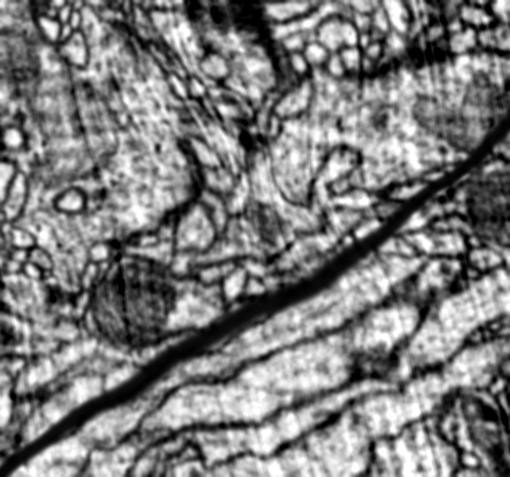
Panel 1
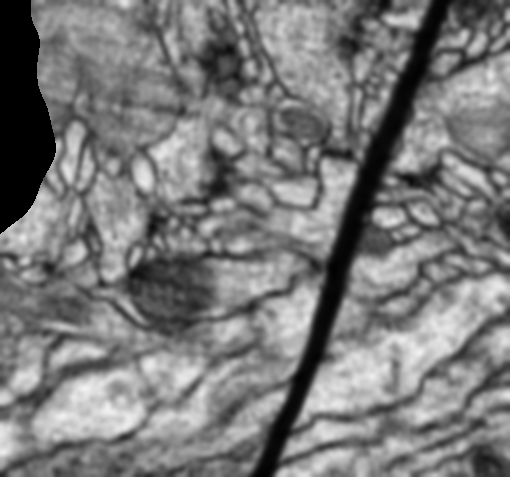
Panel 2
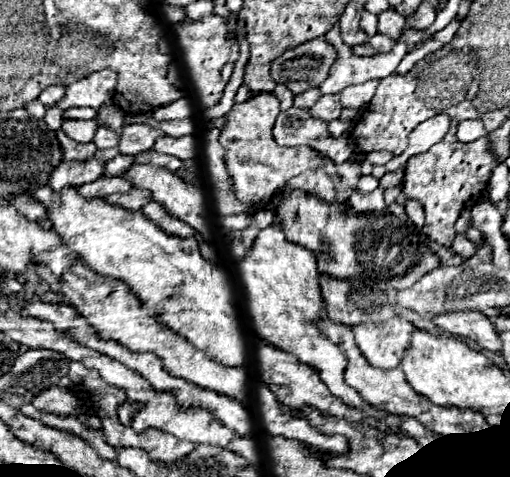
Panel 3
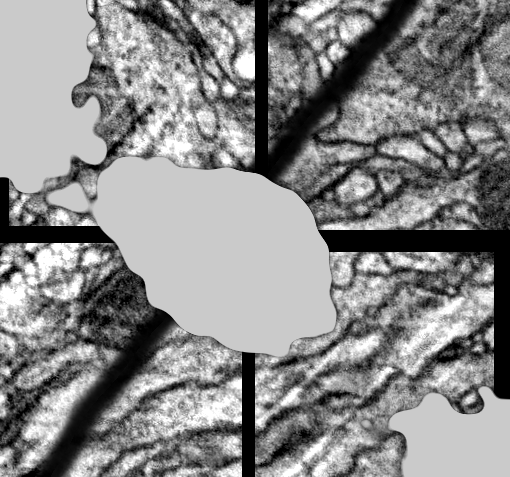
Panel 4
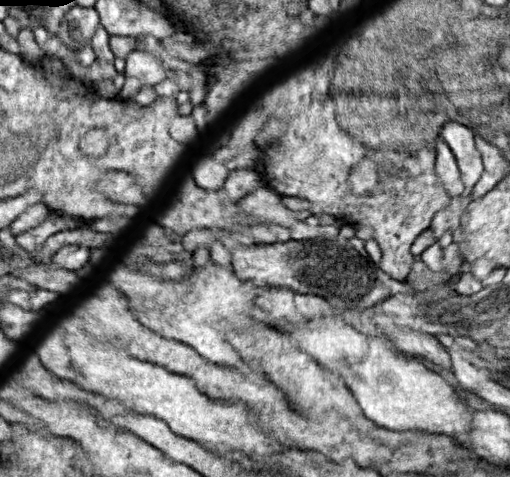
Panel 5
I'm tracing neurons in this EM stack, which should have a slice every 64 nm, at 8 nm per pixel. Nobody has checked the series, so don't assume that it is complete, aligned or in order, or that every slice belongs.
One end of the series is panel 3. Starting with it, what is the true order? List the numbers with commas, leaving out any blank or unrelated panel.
3, 2, 5, 1, 4

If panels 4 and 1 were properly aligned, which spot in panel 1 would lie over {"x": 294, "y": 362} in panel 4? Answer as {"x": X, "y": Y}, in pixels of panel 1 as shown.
{"x": 317, "y": 339}

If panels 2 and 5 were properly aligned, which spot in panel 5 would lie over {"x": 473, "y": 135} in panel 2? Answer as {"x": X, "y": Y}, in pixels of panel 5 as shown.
{"x": 12, "y": 165}

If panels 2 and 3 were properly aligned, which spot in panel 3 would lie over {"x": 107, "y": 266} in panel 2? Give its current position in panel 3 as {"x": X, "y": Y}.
{"x": 446, "y": 228}

